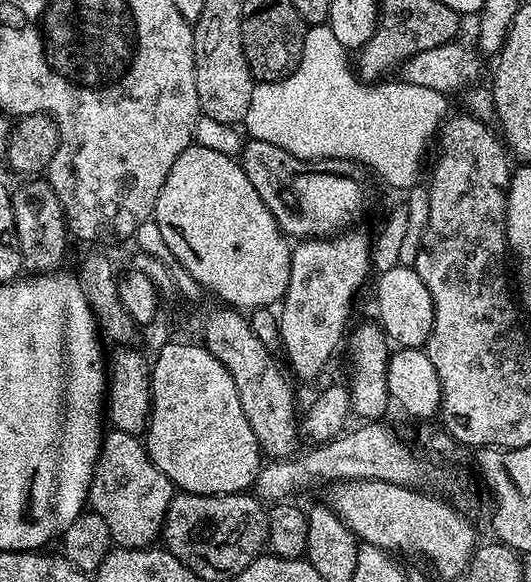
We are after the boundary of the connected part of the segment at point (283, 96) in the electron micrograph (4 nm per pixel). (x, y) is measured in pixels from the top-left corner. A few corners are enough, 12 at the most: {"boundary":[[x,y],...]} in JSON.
{"boundary":[[328,24],[243,123],[304,162],[416,187],[450,99],[345,63]]}

